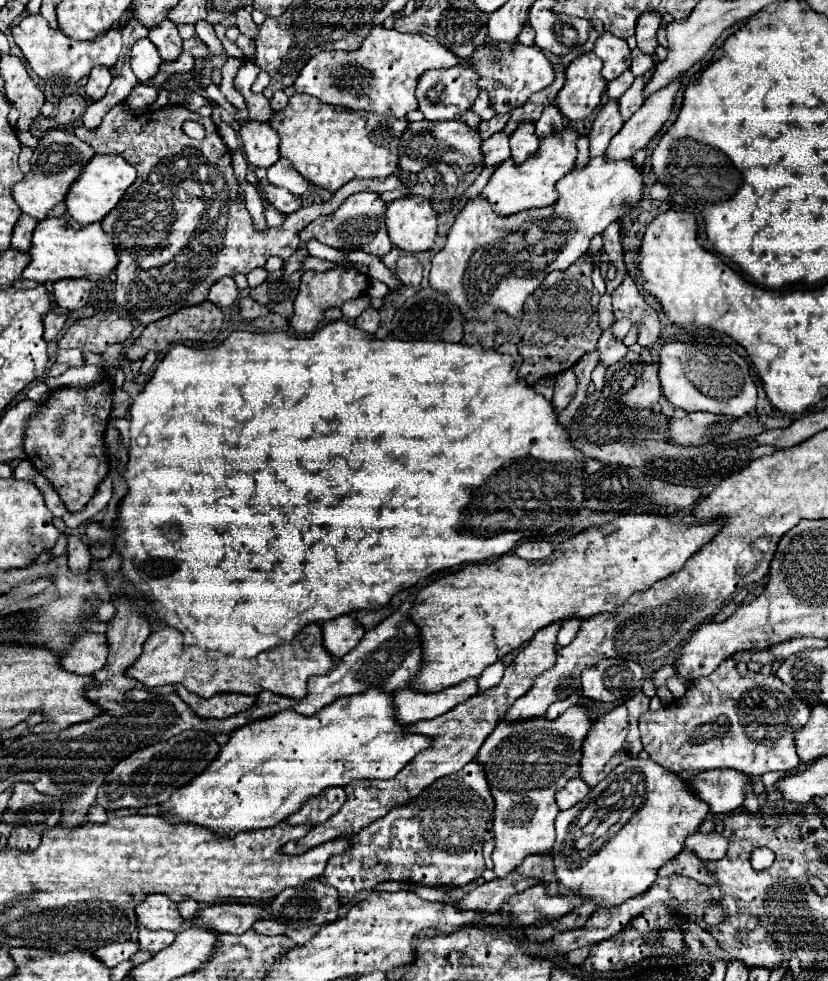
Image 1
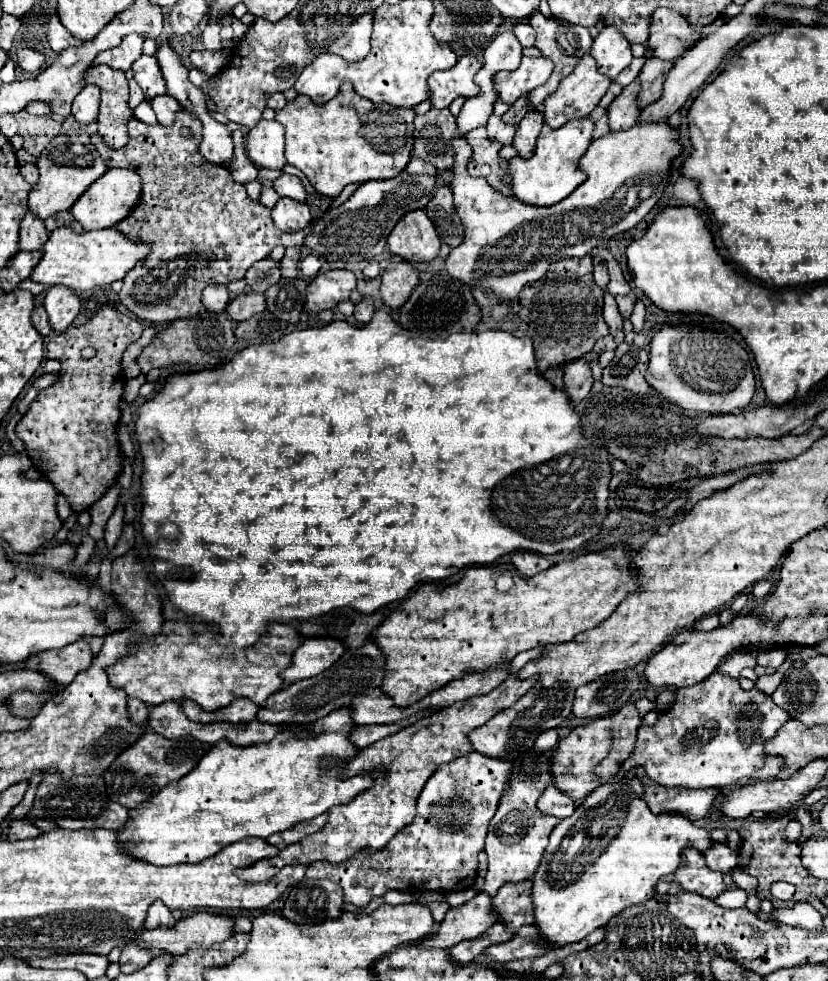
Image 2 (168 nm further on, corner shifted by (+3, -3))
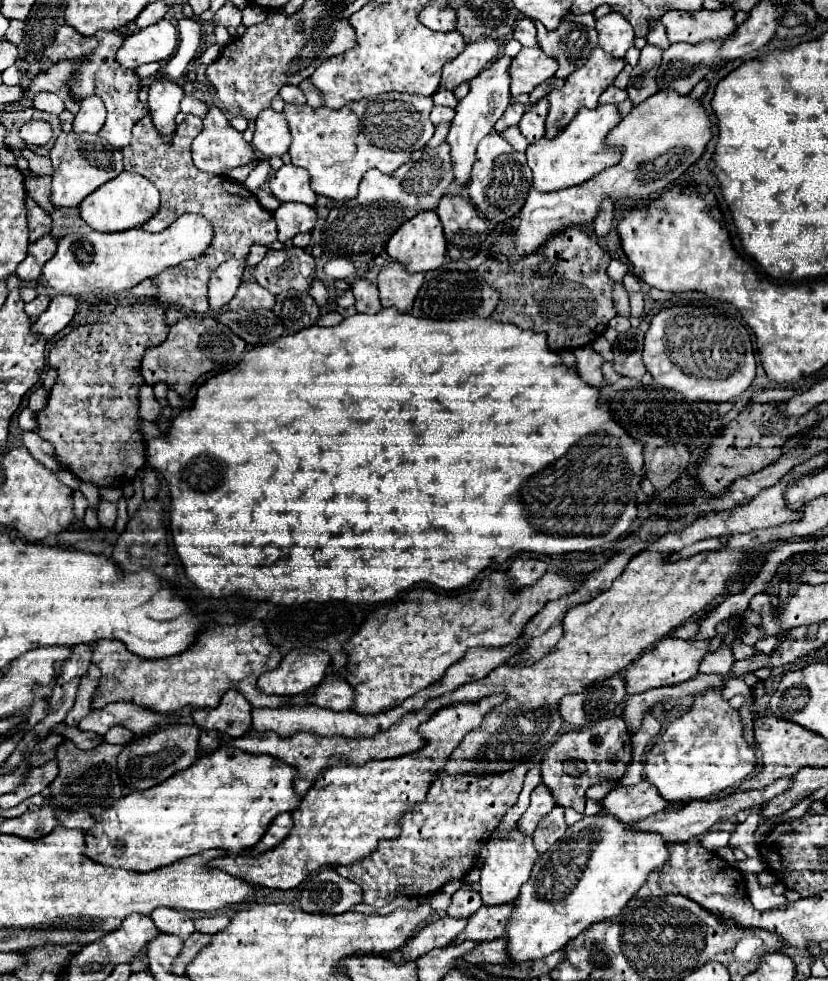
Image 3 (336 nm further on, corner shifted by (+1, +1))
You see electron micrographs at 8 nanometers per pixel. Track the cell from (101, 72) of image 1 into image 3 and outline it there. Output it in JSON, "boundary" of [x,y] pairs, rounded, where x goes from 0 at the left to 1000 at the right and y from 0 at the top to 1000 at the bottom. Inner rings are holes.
{"boundary":[[[105,99],[100,103],[95,103],[95,115],[91,117],[88,123],[88,134],[91,136],[120,136],[120,131],[124,129],[127,123],[127,109],[124,103],[120,99]]]}

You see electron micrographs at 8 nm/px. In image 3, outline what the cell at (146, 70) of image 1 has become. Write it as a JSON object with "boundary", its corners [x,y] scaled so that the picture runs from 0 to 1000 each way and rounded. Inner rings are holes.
{"boundary":[[[194,81],[182,85],[180,91],[180,111],[182,111],[182,119],[185,119],[185,127],[192,134],[192,138],[197,140],[199,146],[209,144],[211,138],[211,119],[219,113],[216,111],[216,103],[223,99],[221,91],[204,83],[204,81]]]}

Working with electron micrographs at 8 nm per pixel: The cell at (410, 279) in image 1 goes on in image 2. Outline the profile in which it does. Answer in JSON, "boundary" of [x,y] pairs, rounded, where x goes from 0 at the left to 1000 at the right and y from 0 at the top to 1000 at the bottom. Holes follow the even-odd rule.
{"boundary":[[[472,266],[463,278],[463,288],[460,288],[460,303],[470,313],[484,313],[499,293],[504,291],[504,276],[499,272],[499,268],[492,266]]]}

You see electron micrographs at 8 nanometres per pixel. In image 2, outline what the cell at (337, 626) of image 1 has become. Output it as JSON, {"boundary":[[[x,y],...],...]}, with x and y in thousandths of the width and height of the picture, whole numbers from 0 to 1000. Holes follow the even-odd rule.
{"boundary":[[[371,649],[361,662],[354,666],[354,678],[339,686],[344,694],[356,696],[361,692],[380,690],[397,682],[417,664],[417,657],[407,651],[395,649]]]}

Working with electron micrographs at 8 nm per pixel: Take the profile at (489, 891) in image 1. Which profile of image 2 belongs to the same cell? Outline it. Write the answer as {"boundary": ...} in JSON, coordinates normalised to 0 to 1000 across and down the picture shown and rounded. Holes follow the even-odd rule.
{"boundary":[[[576,910],[569,918],[545,925],[533,939],[528,951],[523,955],[511,957],[511,965],[547,965],[554,959],[581,955],[598,939],[595,931],[591,931],[591,923],[595,920],[588,910]]]}

